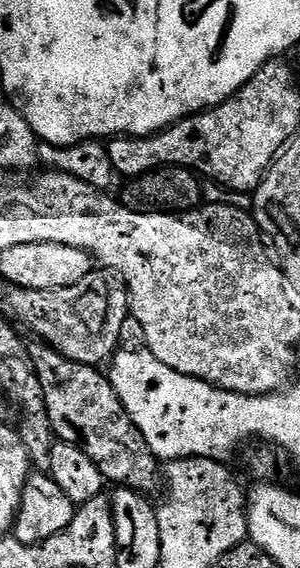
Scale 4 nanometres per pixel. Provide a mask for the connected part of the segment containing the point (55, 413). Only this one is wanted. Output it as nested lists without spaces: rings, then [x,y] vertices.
[[[28,334],[24,338],[24,342],[35,367],[40,388],[43,391],[43,399],[54,438],[69,442],[84,451],[85,455],[93,460],[93,463],[97,463],[98,470],[101,471],[104,480],[110,484],[113,482],[113,485],[129,488],[144,495],[151,495],[151,492],[158,485],[160,488],[160,462],[155,456],[154,450],[150,449],[145,443],[139,428],[136,427],[120,403],[120,399],[115,394],[108,376],[103,374],[96,366],[69,362],[37,335]]]

